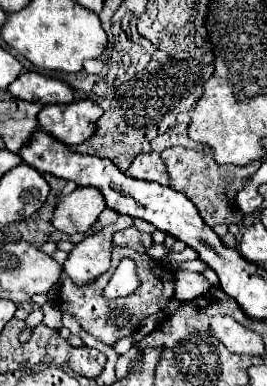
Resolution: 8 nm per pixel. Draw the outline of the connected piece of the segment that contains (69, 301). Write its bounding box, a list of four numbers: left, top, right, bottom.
[57,248,175,346]

